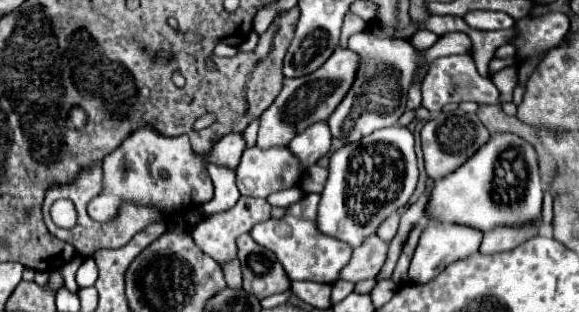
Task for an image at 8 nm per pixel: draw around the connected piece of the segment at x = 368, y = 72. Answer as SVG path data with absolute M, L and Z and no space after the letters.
M355 33L349 37L349 49L357 53L359 67L355 81L343 101L337 105L333 115L327 119L333 137L339 137L343 143L357 141L375 129L395 125L399 117L407 109L407 91L413 81L413 73L419 65L427 61L435 61L443 55L453 53L469 53L471 51L471 39L467 33L447 33L437 39L437 43L429 49L417 49L407 39L377 39L365 33Z

